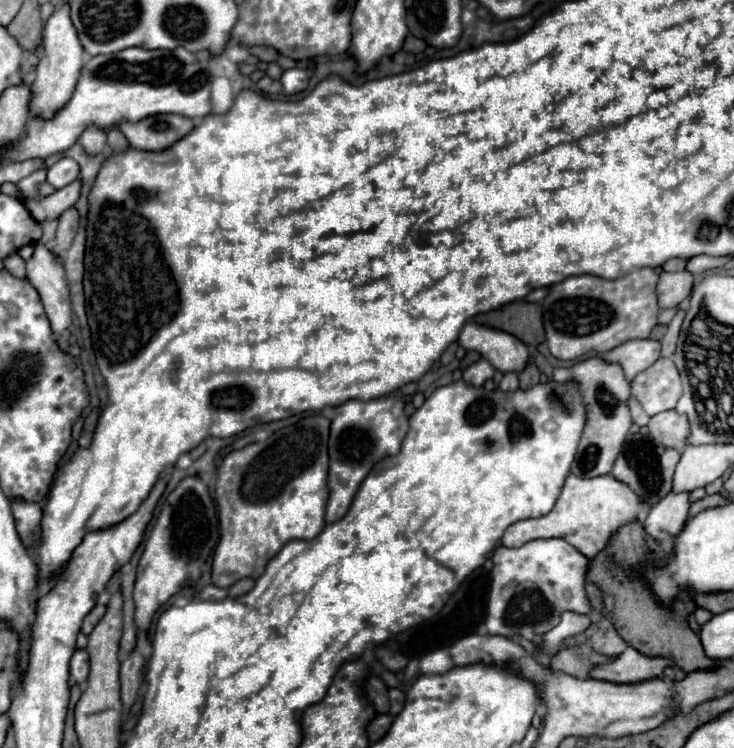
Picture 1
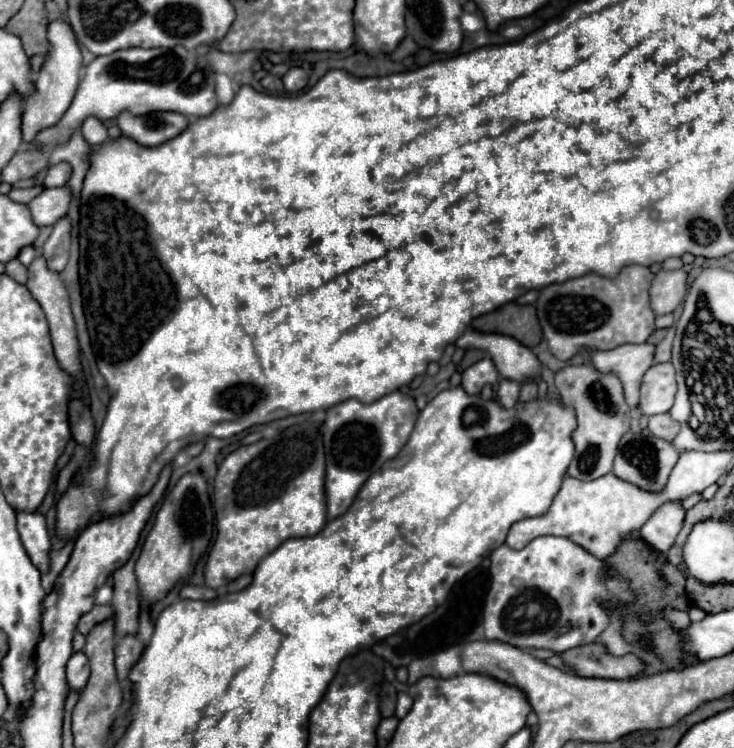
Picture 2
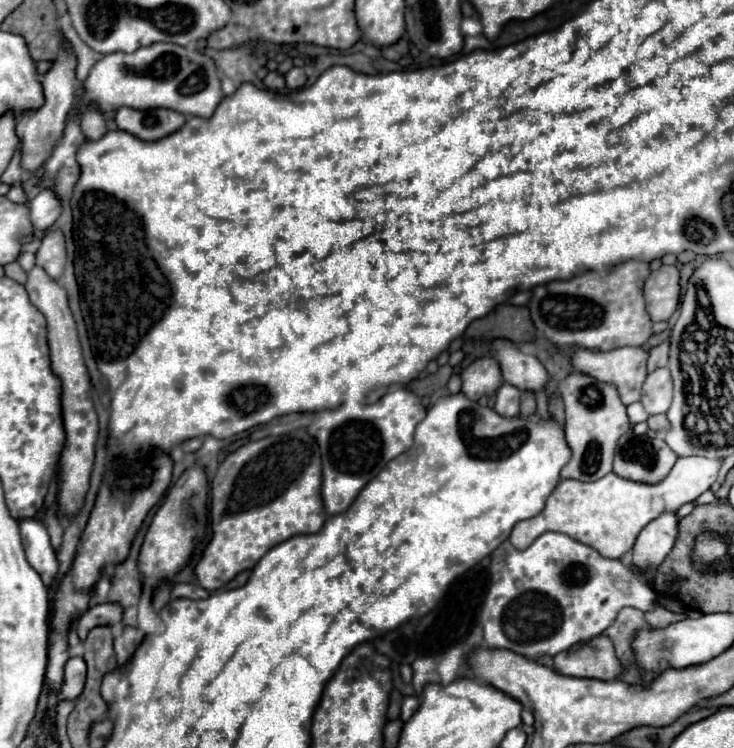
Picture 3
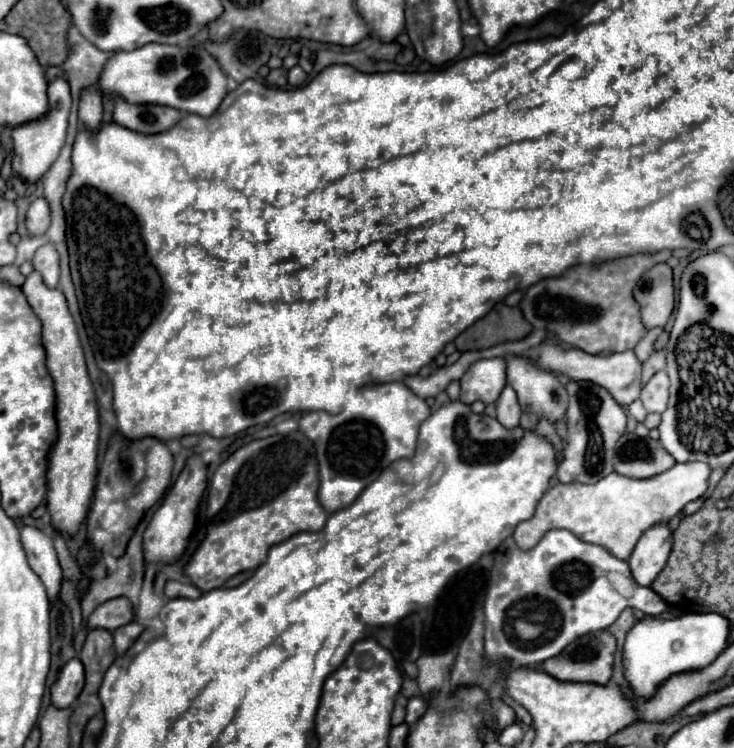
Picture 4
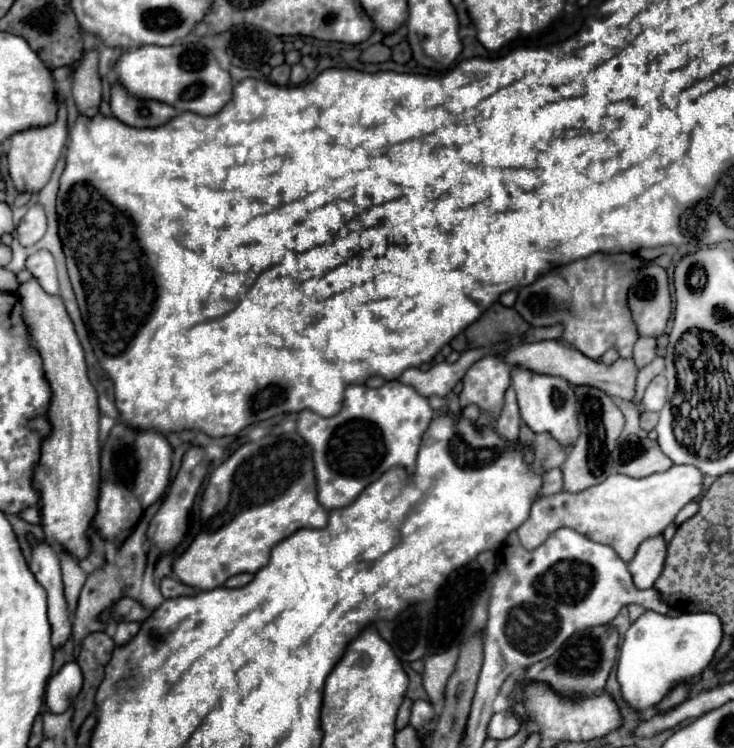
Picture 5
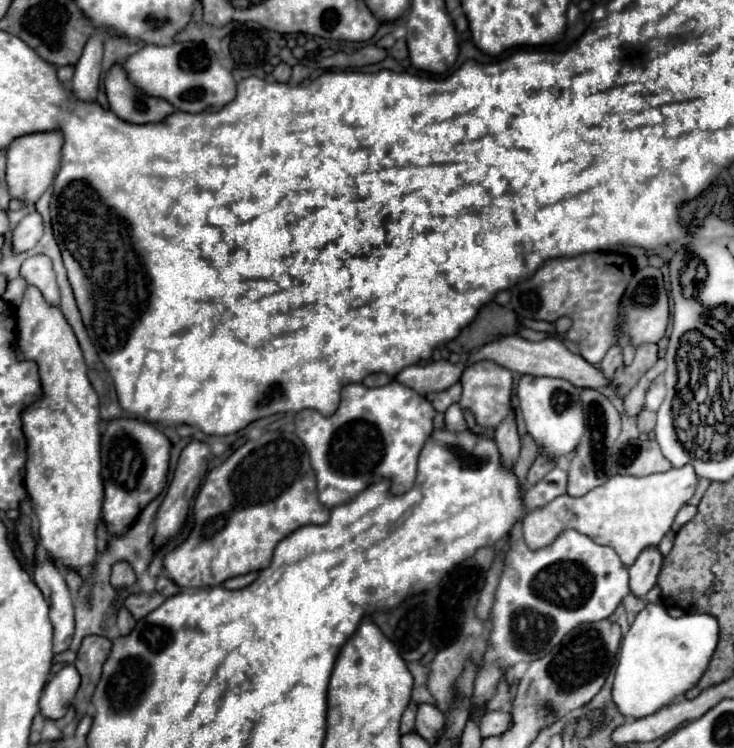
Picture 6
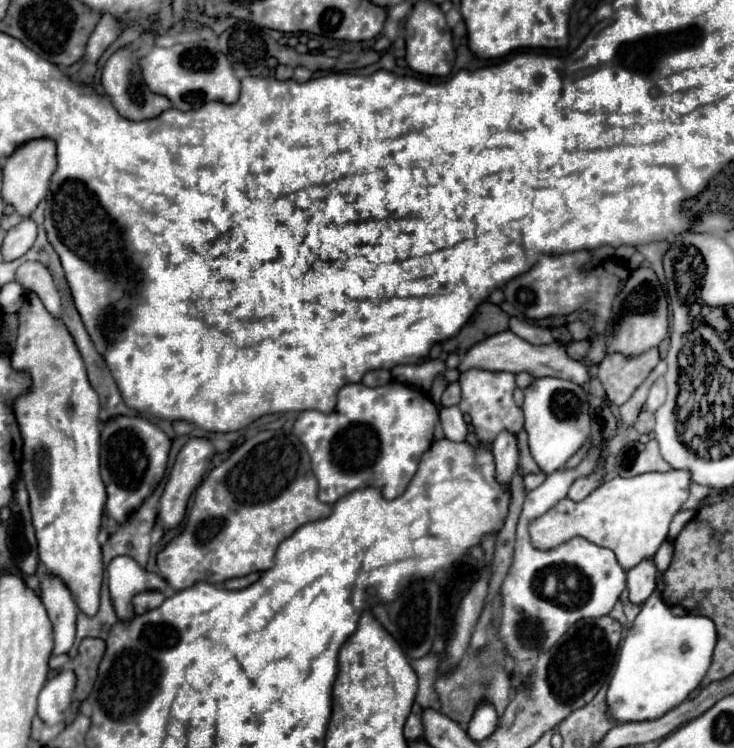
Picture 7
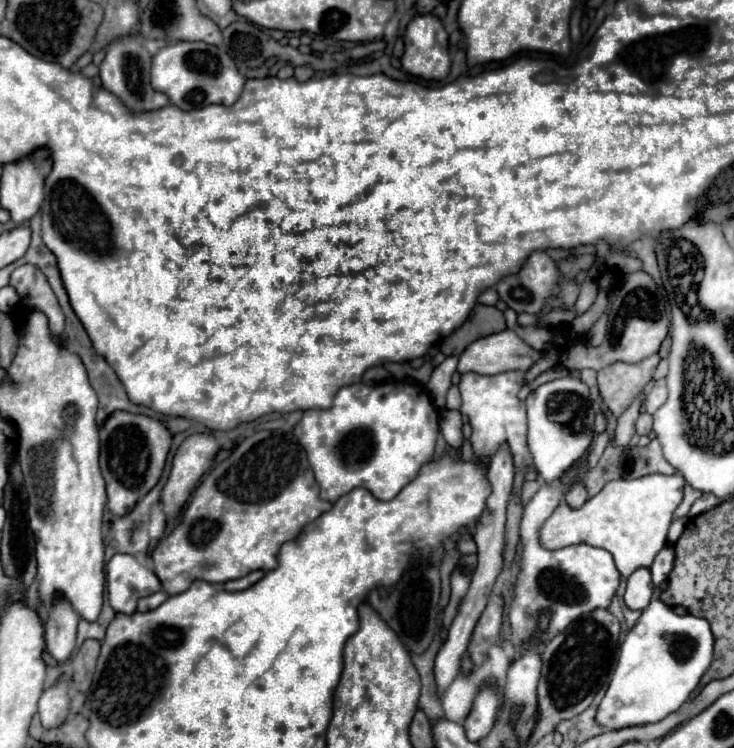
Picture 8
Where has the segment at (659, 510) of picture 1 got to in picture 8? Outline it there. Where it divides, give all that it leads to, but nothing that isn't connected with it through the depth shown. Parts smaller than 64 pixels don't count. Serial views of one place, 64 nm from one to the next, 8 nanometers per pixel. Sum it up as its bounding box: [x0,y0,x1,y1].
[624,568,654,610]

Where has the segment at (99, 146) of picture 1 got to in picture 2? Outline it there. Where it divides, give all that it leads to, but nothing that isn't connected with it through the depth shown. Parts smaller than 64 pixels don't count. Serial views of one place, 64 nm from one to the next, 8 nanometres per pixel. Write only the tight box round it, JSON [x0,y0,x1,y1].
[82,118,108,148]

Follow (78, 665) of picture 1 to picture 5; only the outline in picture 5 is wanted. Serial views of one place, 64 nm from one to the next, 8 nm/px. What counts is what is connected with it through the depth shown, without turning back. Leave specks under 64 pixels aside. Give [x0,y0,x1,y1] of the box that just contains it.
[46,662,82,712]

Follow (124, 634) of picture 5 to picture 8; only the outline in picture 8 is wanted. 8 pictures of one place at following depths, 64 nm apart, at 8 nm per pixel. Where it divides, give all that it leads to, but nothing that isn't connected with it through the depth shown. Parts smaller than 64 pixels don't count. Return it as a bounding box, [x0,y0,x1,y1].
[106,554,162,614]

